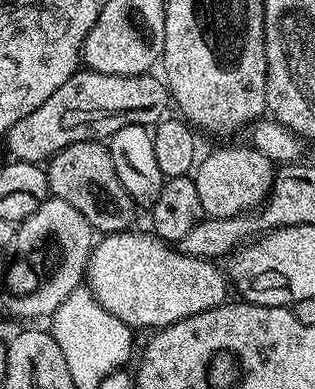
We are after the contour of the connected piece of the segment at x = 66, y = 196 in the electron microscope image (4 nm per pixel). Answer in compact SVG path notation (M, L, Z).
M104 141L76 142L60 150L47 163L49 175L49 193L54 198L63 200L82 214L93 226L94 231L102 235L117 234L128 230L139 213L136 202L131 200L127 188L119 184L119 172L111 164L111 152Z

